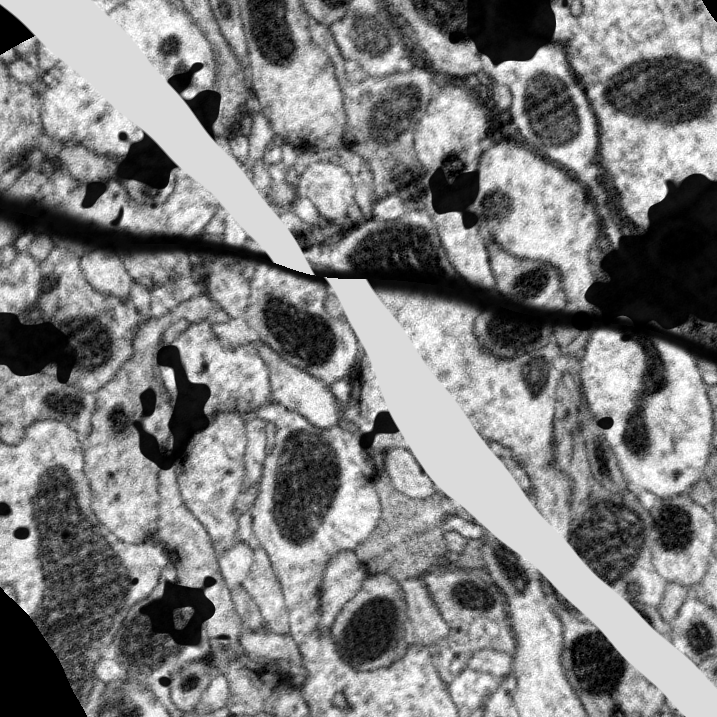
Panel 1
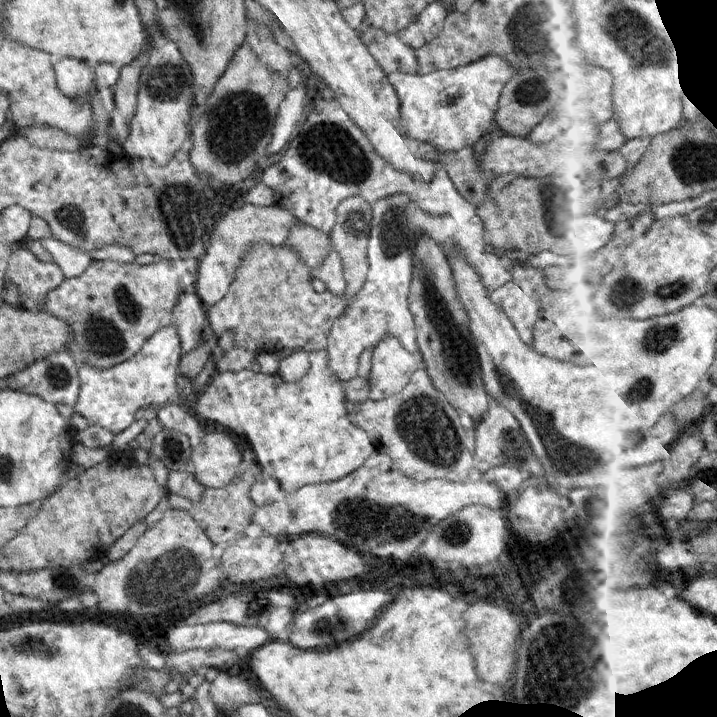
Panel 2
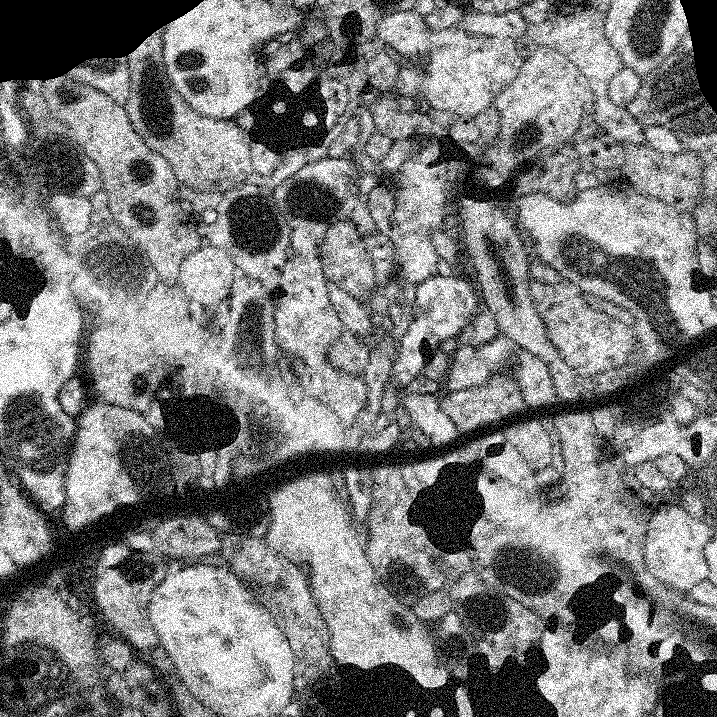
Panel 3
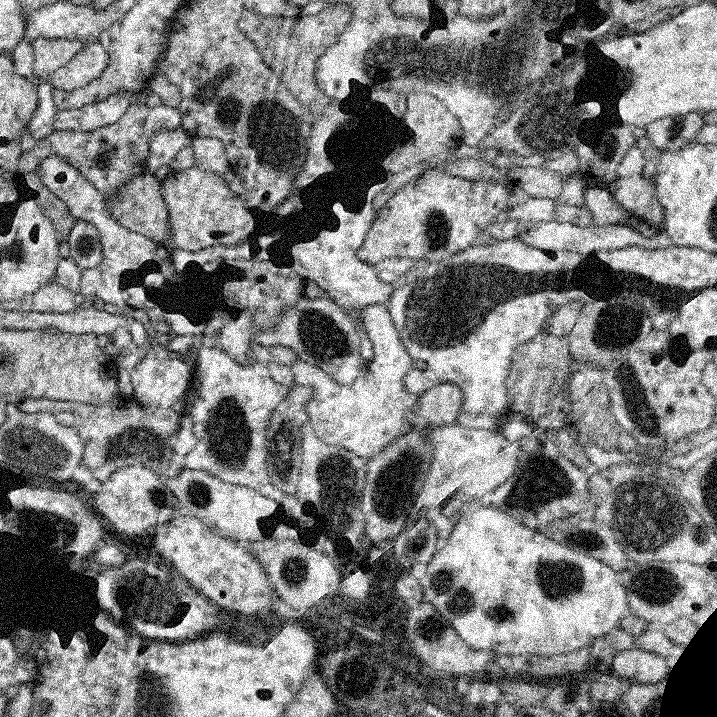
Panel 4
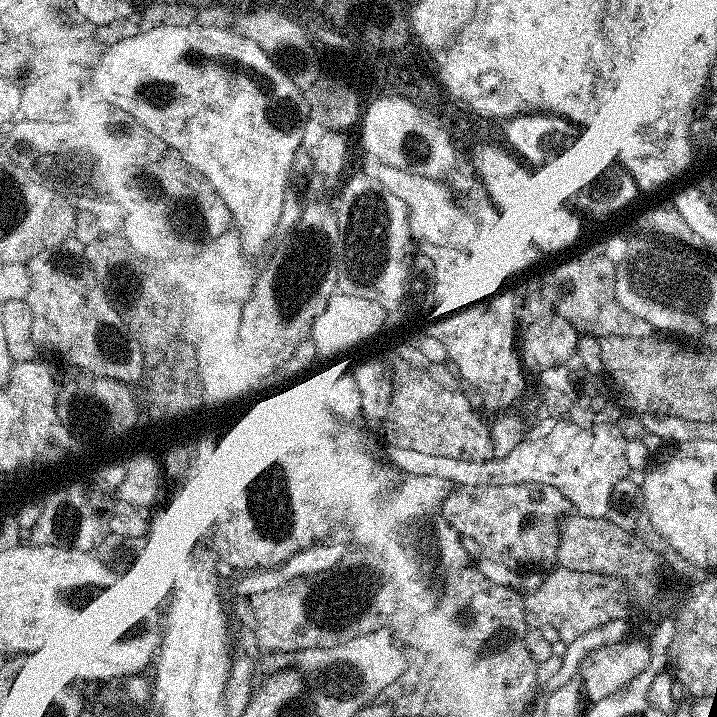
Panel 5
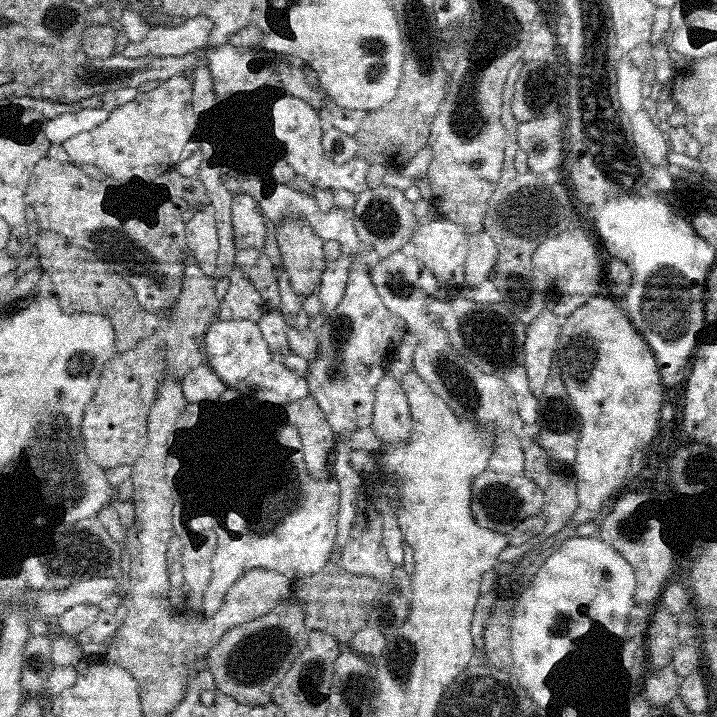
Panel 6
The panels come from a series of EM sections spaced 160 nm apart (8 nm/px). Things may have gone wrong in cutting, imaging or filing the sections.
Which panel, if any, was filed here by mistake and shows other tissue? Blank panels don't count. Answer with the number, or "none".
none

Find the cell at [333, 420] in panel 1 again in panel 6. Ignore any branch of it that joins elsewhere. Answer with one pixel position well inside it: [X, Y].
[316, 438]

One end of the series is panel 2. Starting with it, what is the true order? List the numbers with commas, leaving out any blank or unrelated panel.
2, 5, 4, 1, 6, 3

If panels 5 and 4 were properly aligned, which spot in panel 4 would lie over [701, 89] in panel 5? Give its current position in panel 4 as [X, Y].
[42, 690]

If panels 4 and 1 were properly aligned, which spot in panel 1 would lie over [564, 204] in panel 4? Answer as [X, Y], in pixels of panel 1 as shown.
[237, 622]

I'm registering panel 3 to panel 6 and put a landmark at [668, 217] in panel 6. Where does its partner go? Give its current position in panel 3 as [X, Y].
[3, 342]

